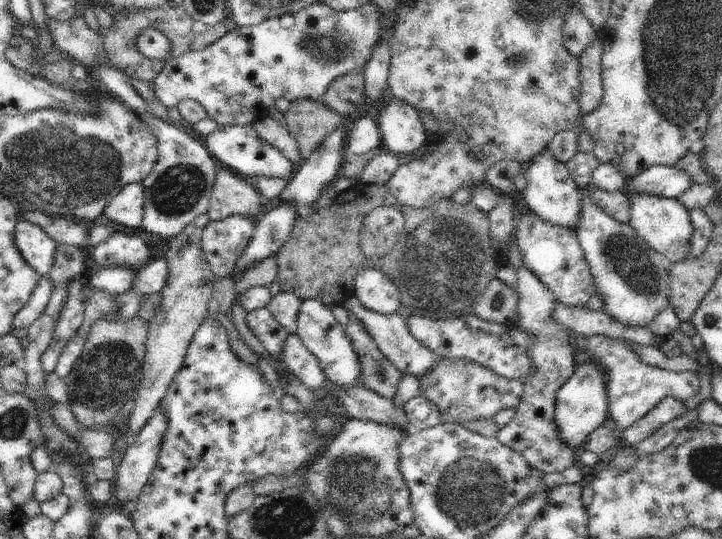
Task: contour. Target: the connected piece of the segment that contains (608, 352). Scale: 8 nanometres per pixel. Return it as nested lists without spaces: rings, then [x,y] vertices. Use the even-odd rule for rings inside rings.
[[[603,335],[590,336],[586,340],[586,351],[590,353],[590,360],[596,362],[596,366],[602,368],[606,374],[608,419],[617,433],[623,432],[628,426],[632,426],[634,422],[646,416],[664,398],[672,396],[683,402],[698,394],[701,389],[698,373],[693,371],[671,372],[658,368],[658,366],[644,364],[638,360],[636,352],[624,342],[626,340],[607,338]]]

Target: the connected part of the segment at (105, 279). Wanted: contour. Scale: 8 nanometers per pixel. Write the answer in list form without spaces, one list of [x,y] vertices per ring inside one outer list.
[[[104,268],[96,272],[87,284],[87,292],[92,293],[96,290],[106,290],[112,296],[119,296],[128,293],[134,284],[134,278],[138,274],[134,268]]]

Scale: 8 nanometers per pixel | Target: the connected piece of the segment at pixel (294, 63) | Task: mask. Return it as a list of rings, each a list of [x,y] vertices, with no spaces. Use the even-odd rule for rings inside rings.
[[[369,1],[368,4],[362,4],[362,8],[354,8],[351,10],[336,11],[327,6],[324,2],[316,2],[306,9],[300,10],[296,14],[284,14],[282,17],[275,17],[258,25],[253,26],[242,26],[237,27],[235,30],[228,32],[226,36],[222,36],[220,40],[214,42],[208,48],[204,48],[202,51],[192,51],[186,52],[182,57],[176,57],[175,59],[170,59],[162,68],[162,72],[158,74],[155,82],[151,84],[152,90],[156,94],[156,98],[160,100],[160,104],[165,107],[177,107],[180,102],[187,99],[193,99],[194,101],[200,102],[202,106],[206,108],[207,116],[210,118],[216,118],[218,122],[218,127],[229,126],[229,125],[252,125],[254,120],[260,119],[265,116],[267,111],[275,106],[276,100],[284,97],[286,100],[292,103],[296,100],[310,99],[310,100],[320,100],[322,96],[328,92],[330,86],[338,78],[344,76],[344,74],[358,74],[358,72],[364,72],[370,56],[372,56],[372,50],[376,48],[376,44],[380,44],[380,40],[384,36],[384,18],[382,14],[378,12],[380,8],[374,4],[374,2]]]

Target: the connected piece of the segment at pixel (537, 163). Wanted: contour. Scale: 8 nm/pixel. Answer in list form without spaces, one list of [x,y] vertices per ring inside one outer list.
[[[544,148],[534,158],[528,160],[528,164],[523,166],[523,173],[526,176],[526,185],[522,194],[531,212],[538,214],[546,222],[576,231],[576,224],[580,222],[582,212],[582,193],[569,176],[566,164],[562,164],[554,156],[548,156],[548,148]]]

